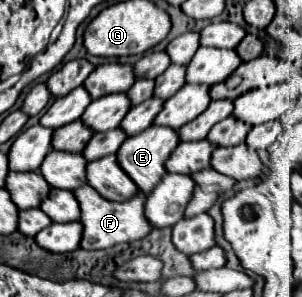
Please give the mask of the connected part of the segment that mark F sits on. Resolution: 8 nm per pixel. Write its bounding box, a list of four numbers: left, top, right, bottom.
[76,185,150,249]

